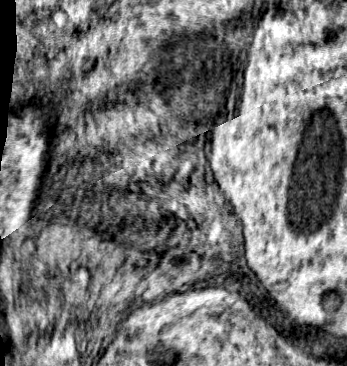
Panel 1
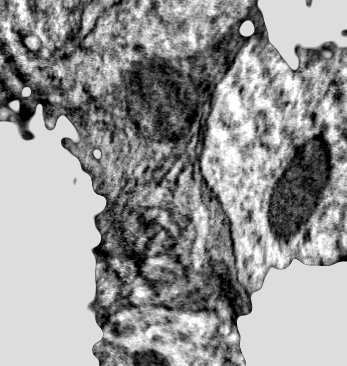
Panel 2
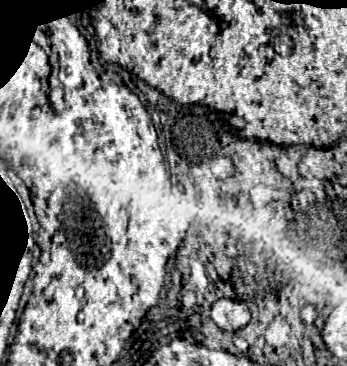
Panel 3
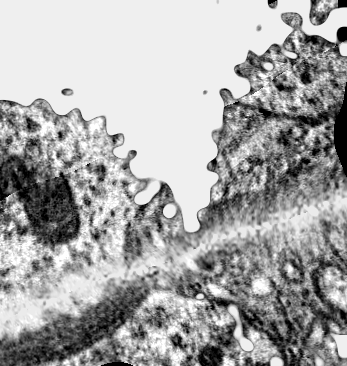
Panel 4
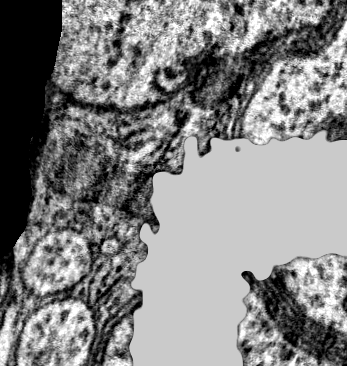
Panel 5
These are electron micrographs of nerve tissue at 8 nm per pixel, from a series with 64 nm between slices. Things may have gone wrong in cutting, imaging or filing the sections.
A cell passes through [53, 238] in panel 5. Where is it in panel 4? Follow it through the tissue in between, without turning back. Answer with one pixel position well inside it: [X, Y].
[336, 287]

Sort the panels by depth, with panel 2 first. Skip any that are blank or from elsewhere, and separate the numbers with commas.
2, 1, 4, 3, 5

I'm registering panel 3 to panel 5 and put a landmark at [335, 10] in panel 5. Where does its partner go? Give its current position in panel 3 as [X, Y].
[93, 50]

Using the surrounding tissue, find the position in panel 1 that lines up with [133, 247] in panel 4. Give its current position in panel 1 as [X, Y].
[237, 242]

